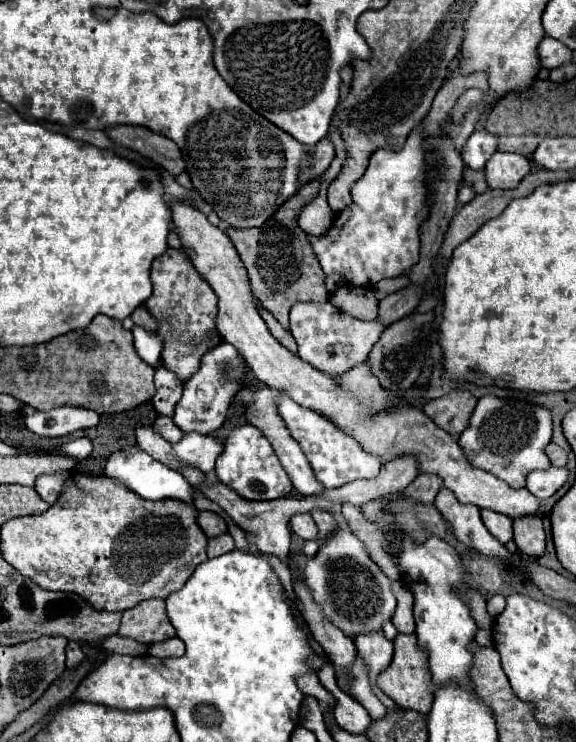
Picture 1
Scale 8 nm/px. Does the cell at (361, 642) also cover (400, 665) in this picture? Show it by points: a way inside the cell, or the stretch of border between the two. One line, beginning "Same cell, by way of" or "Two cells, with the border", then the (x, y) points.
Two cells, with the border (377, 686), (379, 674), (389, 667), (393, 659), (393, 641)

